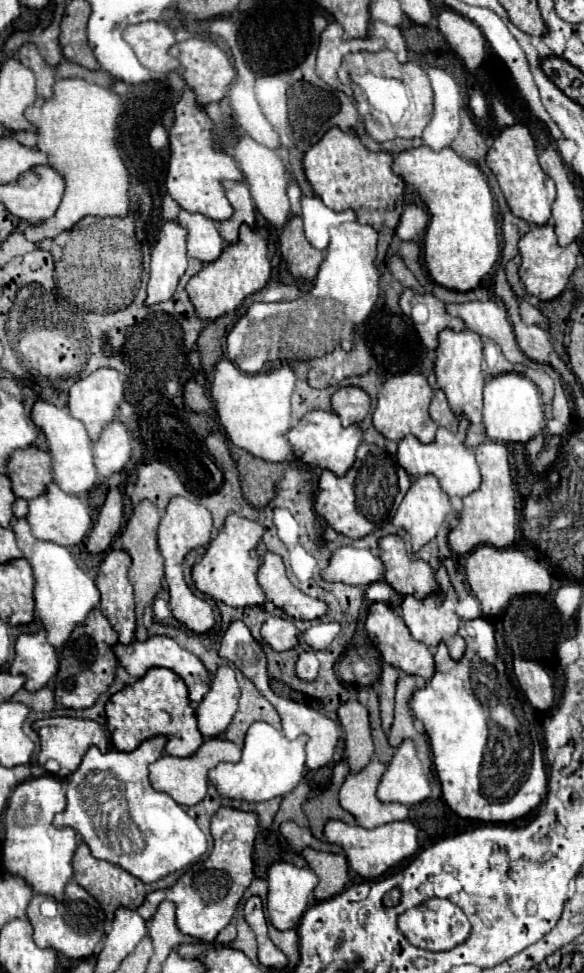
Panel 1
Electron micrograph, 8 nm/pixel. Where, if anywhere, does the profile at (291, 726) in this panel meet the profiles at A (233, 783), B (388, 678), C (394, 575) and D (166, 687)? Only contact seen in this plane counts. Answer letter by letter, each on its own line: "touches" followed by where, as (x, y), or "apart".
A: touches (305, 745)
B: apart
C: apart
D: apart

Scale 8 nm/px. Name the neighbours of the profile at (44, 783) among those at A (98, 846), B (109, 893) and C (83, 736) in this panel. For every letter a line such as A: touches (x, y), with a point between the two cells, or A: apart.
A: touches (63, 811)
B: touches (73, 862)
C: touches (58, 778)

